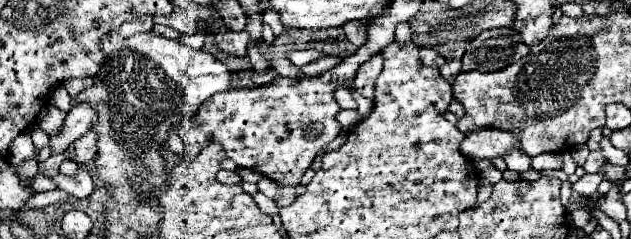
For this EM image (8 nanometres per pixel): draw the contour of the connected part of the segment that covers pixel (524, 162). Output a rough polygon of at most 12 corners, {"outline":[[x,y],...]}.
{"outline":[[519,150],[503,154],[509,170],[531,170],[531,158]]}

